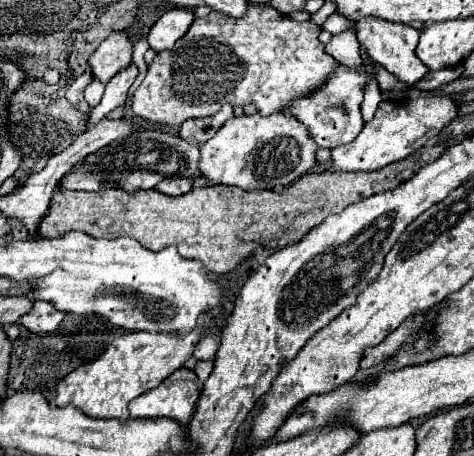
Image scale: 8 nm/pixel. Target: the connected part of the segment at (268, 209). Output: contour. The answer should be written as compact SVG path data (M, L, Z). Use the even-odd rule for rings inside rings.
M426 144L412 156L398 160L394 164L388 164L380 170L372 172L320 172L320 174L306 174L304 178L296 180L294 184L282 188L280 192L274 190L240 190L236 186L202 186L194 188L192 192L184 196L162 196L156 190L148 192L136 192L128 196L126 192L120 192L120 188L106 188L102 192L54 192L52 208L48 216L40 222L40 236L42 238L60 238L68 232L86 232L94 238L122 238L130 236L138 240L144 248L156 252L166 246L176 246L178 254L182 258L194 258L202 260L208 272L214 274L226 274L232 272L238 264L242 264L248 256L254 254L254 244L260 244L266 250L280 250L284 246L296 244L302 240L312 228L320 226L326 216L338 214L342 208L346 208L350 202L360 202L372 194L388 192L400 186L402 182L410 180L418 174L418 170L434 160L438 160L446 150L446 144Z

